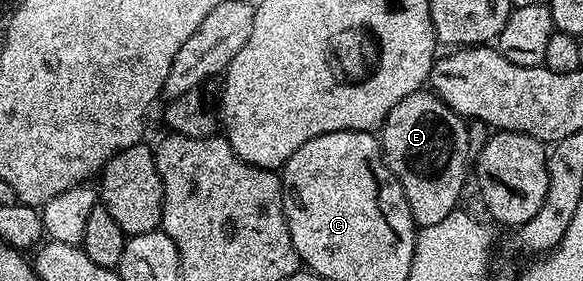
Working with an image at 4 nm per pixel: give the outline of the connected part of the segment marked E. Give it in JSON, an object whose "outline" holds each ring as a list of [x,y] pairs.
{"outline":[[[432,91],[407,95],[407,99],[387,115],[379,130],[381,151],[403,187],[414,225],[440,223],[458,208],[460,201],[457,200],[465,189],[465,164],[471,161],[468,127],[463,118],[448,109]]]}

